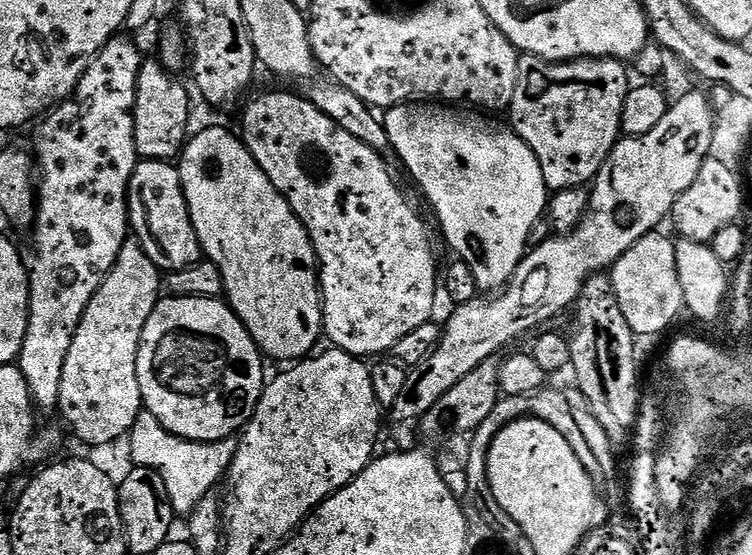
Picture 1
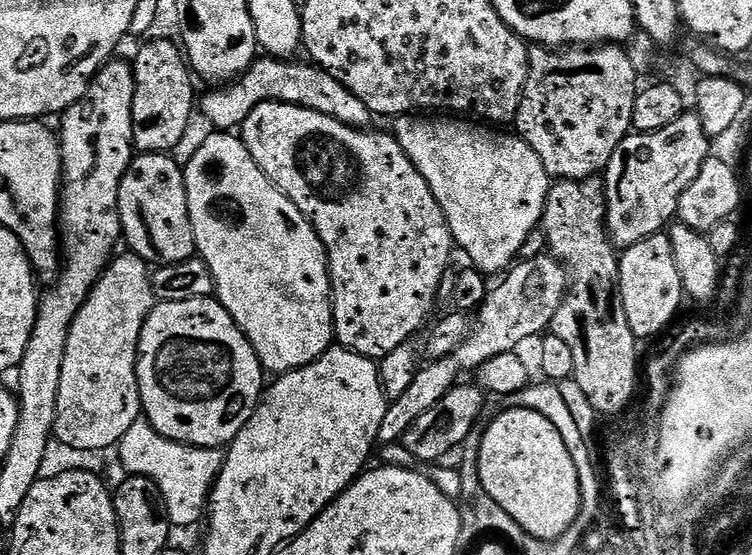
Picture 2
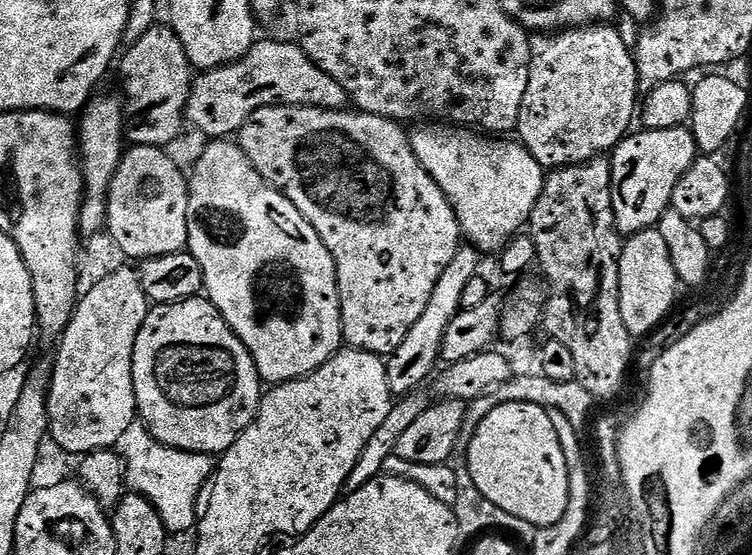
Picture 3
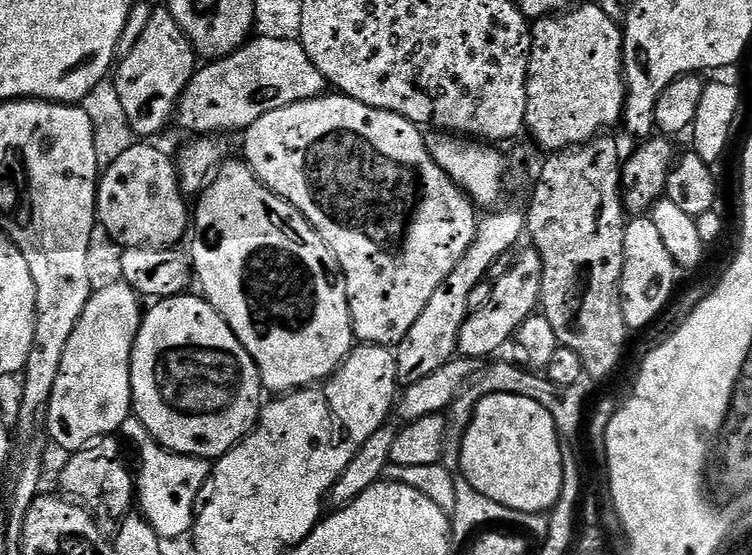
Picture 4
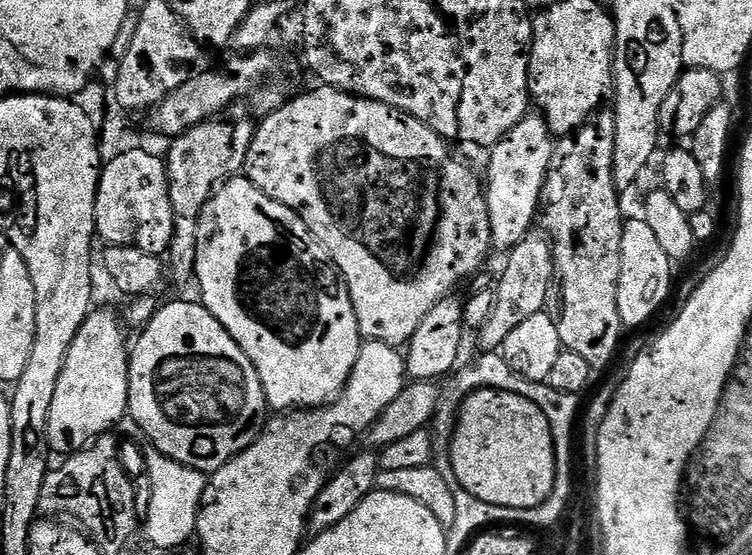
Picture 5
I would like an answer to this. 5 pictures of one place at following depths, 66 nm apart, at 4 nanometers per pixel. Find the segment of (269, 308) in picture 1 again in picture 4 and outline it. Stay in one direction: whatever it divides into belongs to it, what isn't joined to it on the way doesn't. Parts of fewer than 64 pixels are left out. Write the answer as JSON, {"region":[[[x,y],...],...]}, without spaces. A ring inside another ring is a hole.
{"region":[[[225,159],[224,163],[217,167],[214,175],[208,181],[203,192],[199,193],[197,204],[194,204],[194,219],[190,224],[190,240],[192,236],[192,248],[190,255],[194,269],[195,279],[198,281],[199,291],[209,304],[213,304],[222,314],[222,318],[234,330],[238,342],[250,354],[250,358],[260,371],[260,382],[265,389],[272,394],[287,394],[301,388],[311,388],[333,376],[340,369],[340,364],[353,350],[354,337],[352,335],[352,319],[350,318],[350,302],[346,294],[346,282],[330,246],[322,242],[322,238],[310,226],[310,222],[298,209],[290,206],[280,196],[274,195],[259,178],[255,176],[251,168],[243,159]]]}

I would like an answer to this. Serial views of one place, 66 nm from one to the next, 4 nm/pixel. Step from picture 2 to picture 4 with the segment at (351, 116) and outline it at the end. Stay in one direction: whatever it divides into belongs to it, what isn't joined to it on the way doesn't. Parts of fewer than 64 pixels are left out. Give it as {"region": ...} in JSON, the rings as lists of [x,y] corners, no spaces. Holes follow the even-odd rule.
{"region":[[[257,35],[236,52],[197,67],[186,90],[176,103],[175,123],[192,134],[243,133],[262,114],[294,106],[298,102],[325,95],[330,85],[327,78],[310,62],[310,54],[299,39],[266,38]]]}

